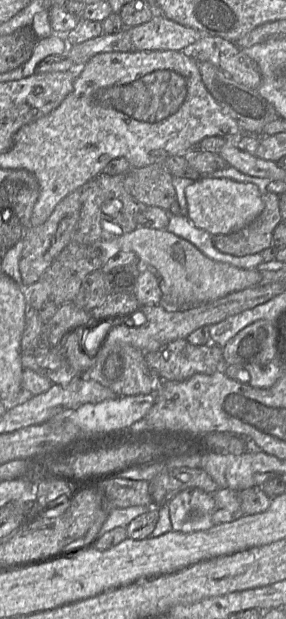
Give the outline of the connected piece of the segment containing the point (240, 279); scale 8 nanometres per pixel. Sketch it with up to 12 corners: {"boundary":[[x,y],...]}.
{"boundary":[[167,230],[110,241],[154,270],[160,304],[186,310],[255,286],[257,268],[206,257]]}

